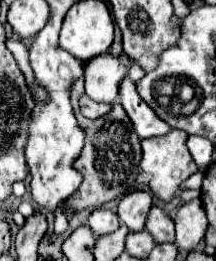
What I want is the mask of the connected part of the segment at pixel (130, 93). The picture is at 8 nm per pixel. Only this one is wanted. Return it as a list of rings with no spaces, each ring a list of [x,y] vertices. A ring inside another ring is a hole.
[[[127,77],[119,83],[119,101],[121,101],[123,109],[127,111],[131,123],[141,139],[153,137],[153,135],[165,135],[169,131],[169,125],[165,121],[161,121],[155,115],[155,111],[151,111],[151,107],[139,97],[137,87]]]

